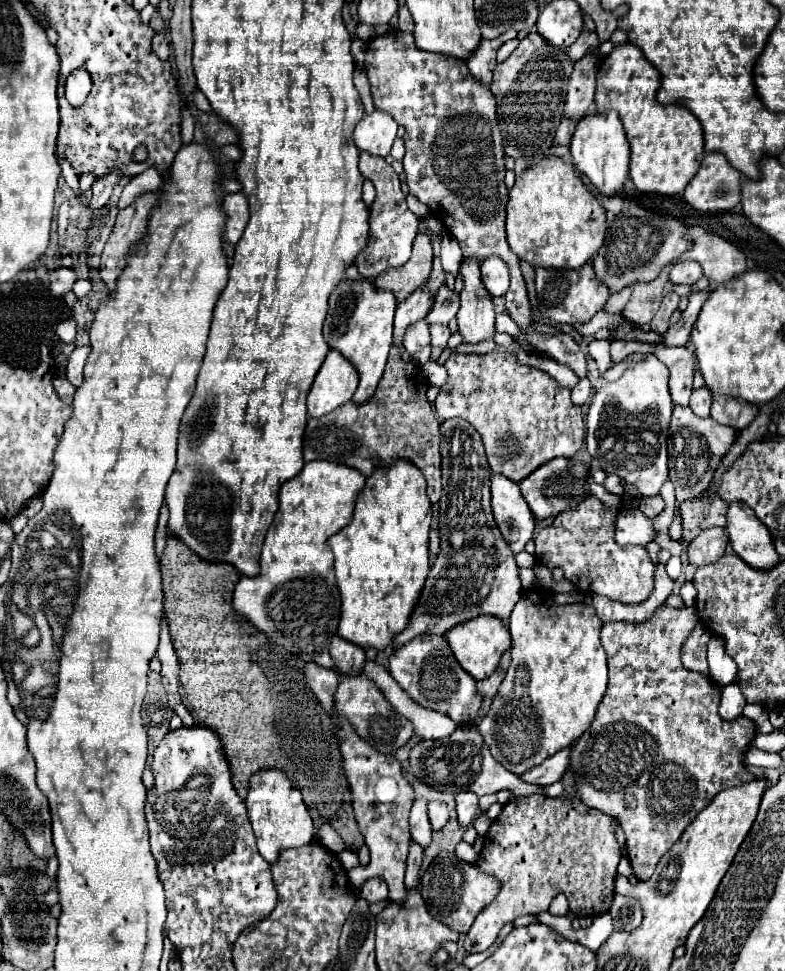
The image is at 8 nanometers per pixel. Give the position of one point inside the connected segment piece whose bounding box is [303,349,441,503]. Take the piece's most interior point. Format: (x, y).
(398, 421)

